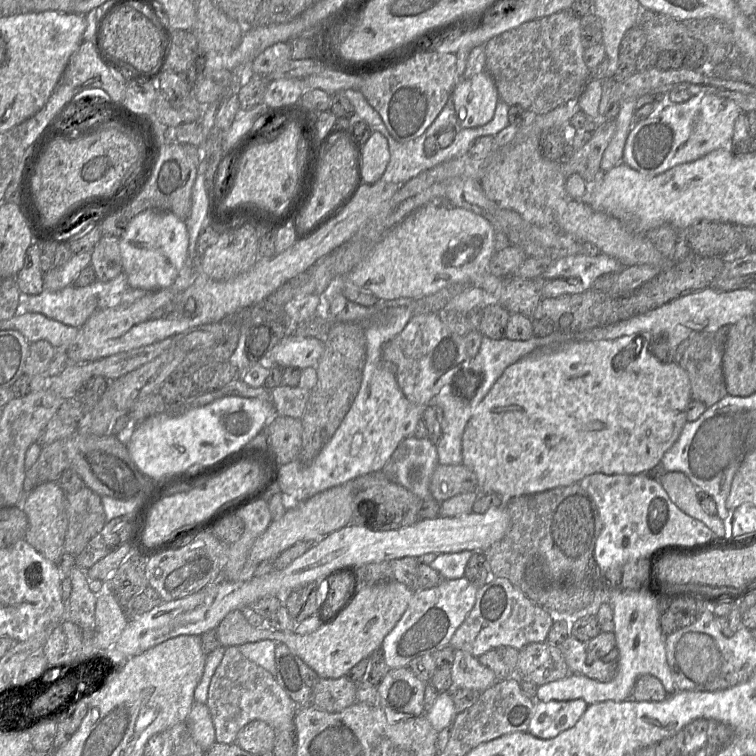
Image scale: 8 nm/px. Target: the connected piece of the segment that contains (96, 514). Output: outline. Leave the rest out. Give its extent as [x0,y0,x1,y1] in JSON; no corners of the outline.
[64,486,106,556]

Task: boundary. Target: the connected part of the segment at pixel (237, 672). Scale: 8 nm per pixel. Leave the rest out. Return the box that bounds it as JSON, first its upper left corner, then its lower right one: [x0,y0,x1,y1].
[207,646,299,744]

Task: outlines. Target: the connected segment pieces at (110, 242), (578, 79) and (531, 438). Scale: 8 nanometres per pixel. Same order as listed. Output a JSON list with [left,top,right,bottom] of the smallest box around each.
[[91,235,123,282],[486,11,591,115],[462,336,691,499]]

